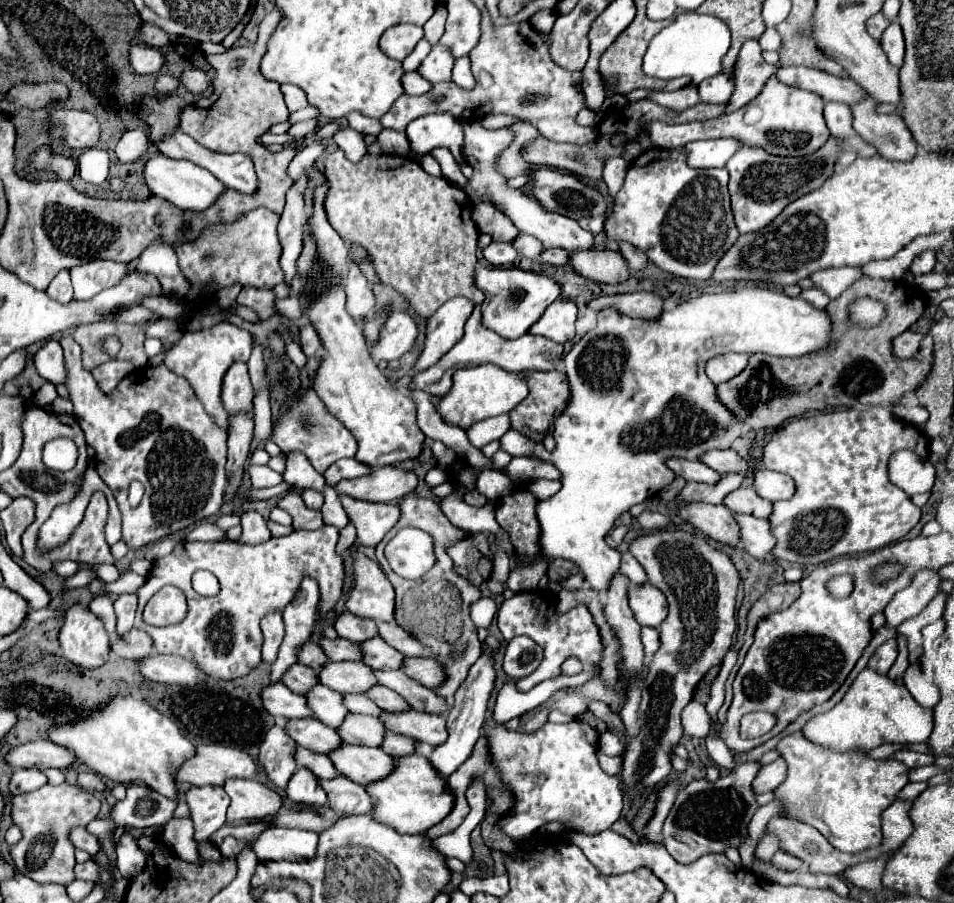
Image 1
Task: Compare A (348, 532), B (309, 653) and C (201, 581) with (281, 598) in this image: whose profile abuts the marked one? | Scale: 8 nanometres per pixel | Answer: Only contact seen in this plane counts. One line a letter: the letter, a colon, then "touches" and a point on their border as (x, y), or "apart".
A: touches (337, 543)
B: apart
C: touches (209, 572)

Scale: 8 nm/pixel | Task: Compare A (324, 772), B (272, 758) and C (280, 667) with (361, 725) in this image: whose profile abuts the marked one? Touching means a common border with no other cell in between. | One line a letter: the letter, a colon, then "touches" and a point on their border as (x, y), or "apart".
A: apart
B: apart
C: apart

